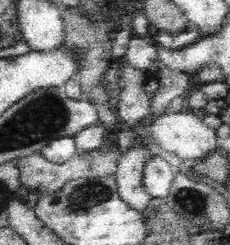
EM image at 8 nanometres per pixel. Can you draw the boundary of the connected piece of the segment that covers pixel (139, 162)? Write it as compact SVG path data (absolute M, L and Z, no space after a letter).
M136 138L118 160L116 178L120 186L120 196L134 208L148 208L148 202L152 200L144 186L144 170L146 166L150 166L152 160L160 156L156 156L150 146L152 144L148 144L146 138Z

